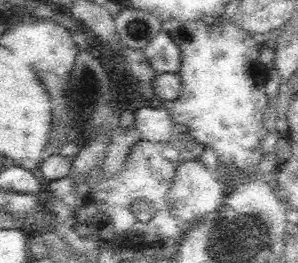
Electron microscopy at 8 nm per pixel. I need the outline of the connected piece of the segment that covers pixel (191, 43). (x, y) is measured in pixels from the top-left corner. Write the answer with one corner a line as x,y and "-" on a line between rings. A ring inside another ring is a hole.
217,19
217,25
205,25
208,20
199,21
169,20
162,21
161,30
167,33
181,51
181,68
178,75
181,79
181,91
175,101
167,101
165,110
175,124
188,128
196,143
211,147
218,155
218,162
232,169
239,169
245,175
247,171
256,171
262,160
261,140
268,130
263,124
269,99
265,93
264,79
267,79
269,66
259,61
259,46
253,35
245,31
231,19

